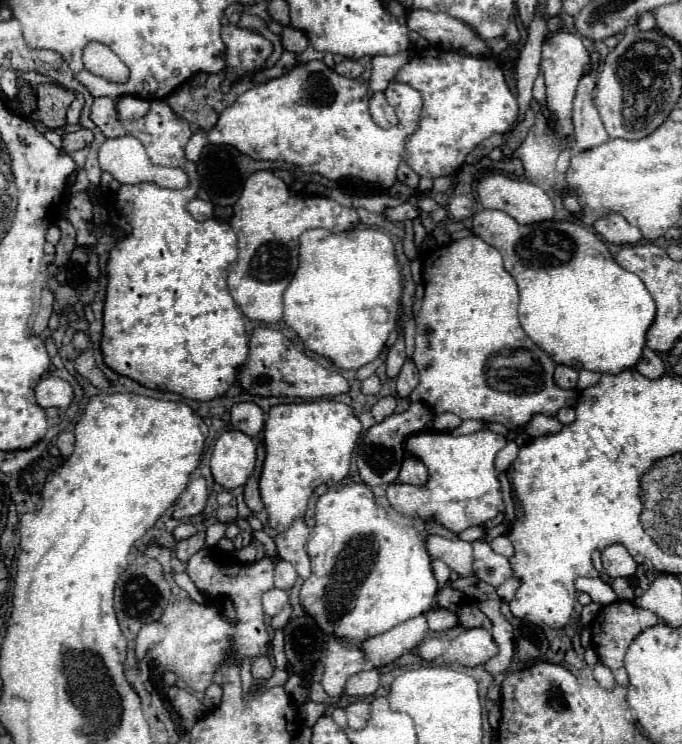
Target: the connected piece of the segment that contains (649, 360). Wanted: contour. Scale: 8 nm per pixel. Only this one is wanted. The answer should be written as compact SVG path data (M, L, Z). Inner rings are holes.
M644 348L642 358L640 358L640 362L634 368L638 372L642 372L642 376L646 376L646 378L660 378L664 374L664 362L650 348Z

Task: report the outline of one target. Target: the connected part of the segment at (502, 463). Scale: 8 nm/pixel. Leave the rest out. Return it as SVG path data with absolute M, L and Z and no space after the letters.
M508 442L508 444L498 452L498 456L496 456L496 470L498 470L498 472L506 470L506 468L516 460L518 452L519 447L516 446L514 442Z

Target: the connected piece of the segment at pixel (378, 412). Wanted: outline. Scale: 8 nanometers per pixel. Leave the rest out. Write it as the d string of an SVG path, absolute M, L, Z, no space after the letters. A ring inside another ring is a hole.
M386 396L386 398L380 398L372 406L372 416L376 418L376 422L382 422L386 416L394 414L394 410L396 410L396 398L394 396Z

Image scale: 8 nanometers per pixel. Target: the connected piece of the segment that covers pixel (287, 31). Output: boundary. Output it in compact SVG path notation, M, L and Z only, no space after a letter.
M286 26L286 28L282 30L280 40L282 40L284 50L288 50L288 52L292 52L292 54L302 54L302 52L306 50L306 46L308 46L306 36L304 36L300 30L294 30L294 28L290 28L290 26Z

